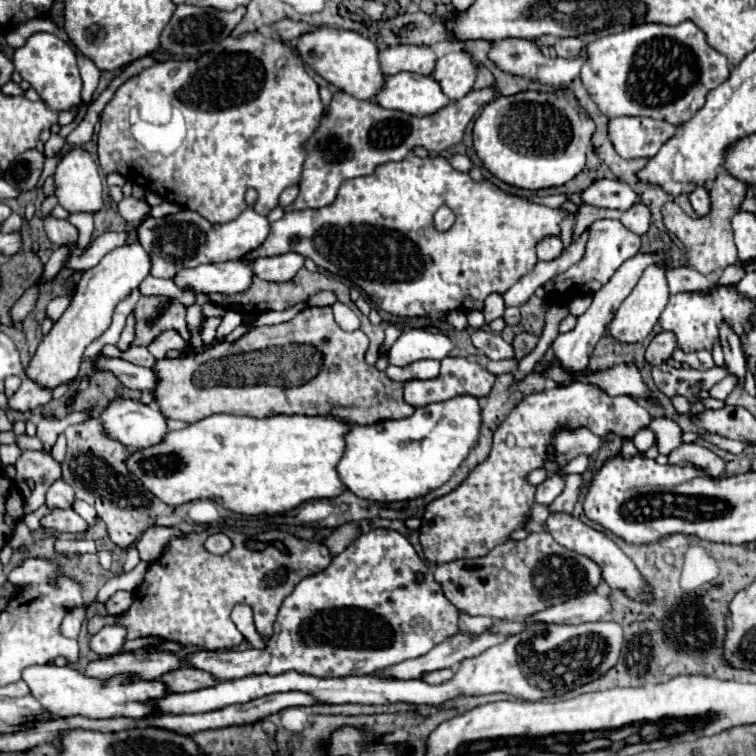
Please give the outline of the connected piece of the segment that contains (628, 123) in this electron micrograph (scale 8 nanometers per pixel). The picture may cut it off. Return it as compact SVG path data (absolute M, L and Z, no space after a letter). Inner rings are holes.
M612 118L608 136L622 158L650 158L676 132L676 126L652 118Z

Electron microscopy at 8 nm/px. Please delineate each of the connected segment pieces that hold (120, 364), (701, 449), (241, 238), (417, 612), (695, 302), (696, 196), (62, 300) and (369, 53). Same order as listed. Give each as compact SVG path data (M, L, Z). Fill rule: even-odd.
M102 354L96 358L94 368L112 372L126 388L132 388L132 390L154 390L156 386L156 376L150 368L136 366L122 358L106 358Z
M680 444L676 450L672 450L672 454L668 456L670 464L694 464L698 468L702 468L708 476L722 476L724 474L724 460L720 456L716 456L710 448L702 446L702 444Z
M180 208L176 214L166 218L146 218L138 226L138 242L152 256L150 274L156 278L174 278L176 272L184 268L238 260L246 252L260 246L266 240L268 232L270 232L270 224L266 216L254 212L252 208L244 210L236 220L226 224L210 224L198 212Z
M372 530L360 536L356 544L350 544L344 552L332 558L324 572L306 576L294 592L284 600L278 620L274 624L274 634L266 642L266 648L244 652L236 650L198 650L188 656L192 668L212 672L218 680L236 680L254 674L284 674L298 672L318 678L344 678L344 676L364 676L374 674L382 668L394 666L408 658L418 658L430 652L434 646L442 644L450 636L456 636L458 630L458 610L444 596L440 584L436 584L432 570L418 558L412 544L398 534L396 530ZM416 574L424 574L424 582L416 584Z
M714 284L708 292L680 292L668 298L664 312L660 314L662 330L670 330L676 334L678 348L684 352L708 350L712 352L714 342L718 340L718 326L728 322L736 334L744 334L750 330L750 314L754 310L754 300L740 298L734 284L722 286Z
M696 188L690 194L690 202L692 202L692 208L696 210L698 216L706 216L710 212L710 196L704 188Z
M58 296L48 304L48 316L56 322L72 302L72 296Z
M314 28L312 32L306 32L296 38L296 50L300 58L324 80L334 84L338 90L356 96L358 100L372 100L382 84L384 84L384 74L380 72L378 66L378 50L376 44L358 32L352 30L328 30L328 28Z

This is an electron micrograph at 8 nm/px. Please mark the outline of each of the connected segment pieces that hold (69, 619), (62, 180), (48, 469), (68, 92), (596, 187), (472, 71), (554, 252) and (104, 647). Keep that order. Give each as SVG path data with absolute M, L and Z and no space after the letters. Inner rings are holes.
M80 606L80 608L74 608L72 612L68 612L60 624L60 634L66 638L76 638L82 622L86 620L86 610L88 610L88 606Z
M70 150L54 172L58 204L74 212L96 214L102 208L102 180L92 156L82 150Z
M22 452L22 456L16 462L16 482L34 480L36 488L26 498L24 514L30 514L38 510L46 502L46 492L52 486L52 482L62 478L62 466L58 460L54 460L46 452Z
M38 32L34 36L28 38L26 46L18 48L14 52L14 66L20 72L20 76L30 82L30 86L42 96L40 100L56 110L56 112L64 112L64 110L72 110L78 108L82 104L82 78L76 66L76 54L72 52L72 48L60 40L56 34L48 34L48 32Z
M596 180L580 194L584 204L596 208L614 208L614 210L628 210L632 204L640 202L638 194L620 180Z
M464 50L450 52L436 60L436 68L430 74L450 100L466 96L476 80L476 66Z
M554 236L550 238L544 238L540 244L538 244L538 260L554 260L556 256L560 256L562 252L562 242Z
M112 624L112 626L104 626L90 642L90 648L94 652L98 652L100 656L112 656L122 652L122 646L126 642L126 628L120 624Z

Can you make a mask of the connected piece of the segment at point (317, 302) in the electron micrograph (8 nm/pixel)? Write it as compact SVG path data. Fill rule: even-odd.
M330 291L320 292L320 294L316 294L316 296L310 296L308 300L306 300L306 306L326 306L326 305L333 305L334 302L337 301L336 296L332 294Z

